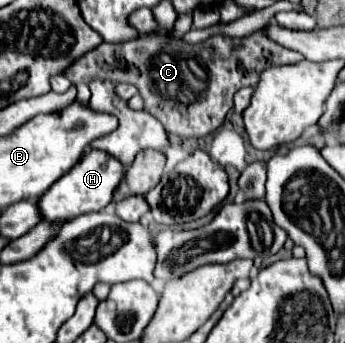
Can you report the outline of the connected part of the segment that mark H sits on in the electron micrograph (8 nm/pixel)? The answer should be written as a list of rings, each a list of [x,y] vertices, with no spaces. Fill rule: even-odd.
[[[90,149],[68,171],[68,175],[62,175],[62,179],[58,179],[58,183],[54,183],[54,187],[50,187],[50,191],[46,191],[46,195],[38,199],[38,211],[42,219],[50,223],[62,223],[78,215],[100,211],[112,201],[112,193],[120,181],[122,181],[122,163],[106,151]]]

